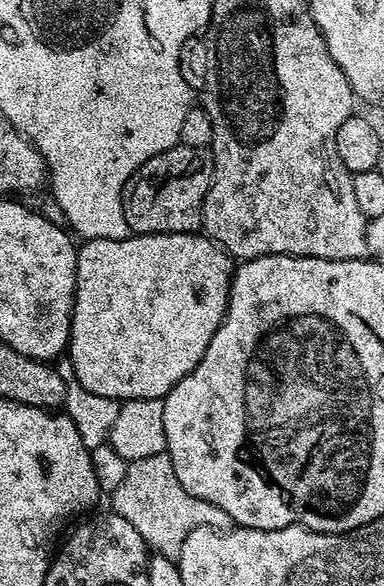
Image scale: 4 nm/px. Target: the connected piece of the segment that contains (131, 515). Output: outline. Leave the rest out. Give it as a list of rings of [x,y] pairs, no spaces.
[[[166,451],[130,461],[114,487],[110,511],[125,518],[125,522],[130,522],[146,544],[158,555],[168,556],[170,560],[178,561],[181,546],[193,530],[215,528],[218,532],[229,532],[233,527],[225,510],[189,494],[189,490],[177,482],[173,462],[167,457]]]

